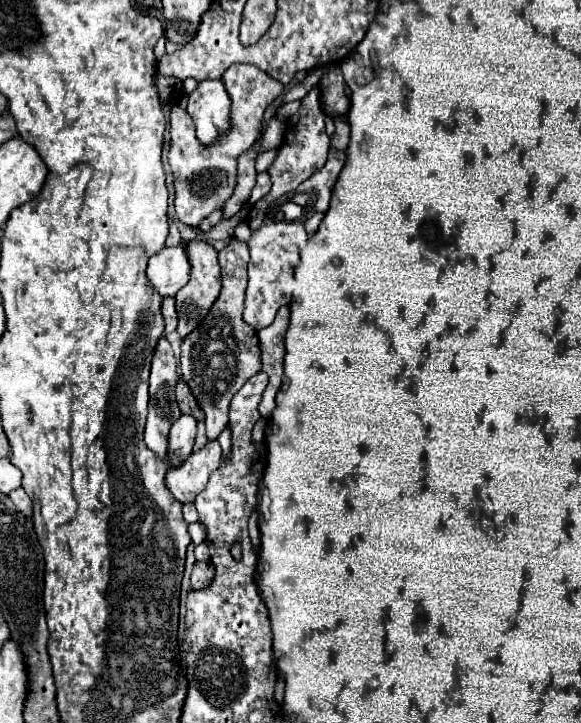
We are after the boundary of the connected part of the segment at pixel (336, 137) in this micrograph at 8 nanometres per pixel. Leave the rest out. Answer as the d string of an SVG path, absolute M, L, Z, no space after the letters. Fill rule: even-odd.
M335 117L335 133L331 135L331 147L345 151L349 145L349 123L345 117Z

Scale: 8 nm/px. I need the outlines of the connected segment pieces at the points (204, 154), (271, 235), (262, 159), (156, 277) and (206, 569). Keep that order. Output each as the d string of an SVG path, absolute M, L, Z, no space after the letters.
M233 63L221 79L225 81L225 89L231 97L231 127L213 145L203 145L195 137L193 119L185 109L179 105L177 109L171 109L169 165L175 179L175 211L177 217L191 227L197 227L215 209L223 209L225 201L233 195L237 185L237 157L245 153L261 135L265 109L285 89L283 83L269 77L267 73L261 73L261 69L243 63Z
M291 191L269 205L269 213L265 215L263 225L257 231L253 231L247 243L251 251L251 261L249 261L249 287L245 295L243 319L255 331L269 327L275 319L277 309L281 305L289 305L293 297L293 271L299 265L299 251L307 245L309 239L303 229L305 217L301 217L299 221L287 221L281 211L281 205L291 201L293 195L295 193Z
M281 146L277 149L263 152L259 155L259 157L257 157L257 161L255 163L255 168L258 173L268 170L270 165L275 160L280 148L281 148Z
M165 247L153 255L147 265L147 281L161 297L175 297L175 293L189 281L191 265L185 249Z
M197 561L191 573L191 589L205 589L215 577L215 567L209 561Z

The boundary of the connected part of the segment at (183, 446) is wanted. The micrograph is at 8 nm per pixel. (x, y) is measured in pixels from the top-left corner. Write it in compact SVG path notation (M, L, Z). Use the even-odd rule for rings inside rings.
M181 415L169 433L169 461L179 465L191 451L197 435L197 419L193 415Z

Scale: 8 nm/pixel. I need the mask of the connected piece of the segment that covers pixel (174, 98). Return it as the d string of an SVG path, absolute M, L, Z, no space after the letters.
M155 75L155 85L157 85L157 91L159 91L159 101L161 105L177 105L183 89L181 89L181 79L177 77L167 77L167 75Z

